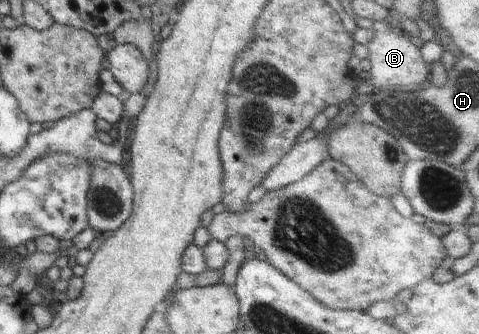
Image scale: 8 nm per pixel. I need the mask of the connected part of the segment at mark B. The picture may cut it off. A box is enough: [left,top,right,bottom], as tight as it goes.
[366,26,431,89]

